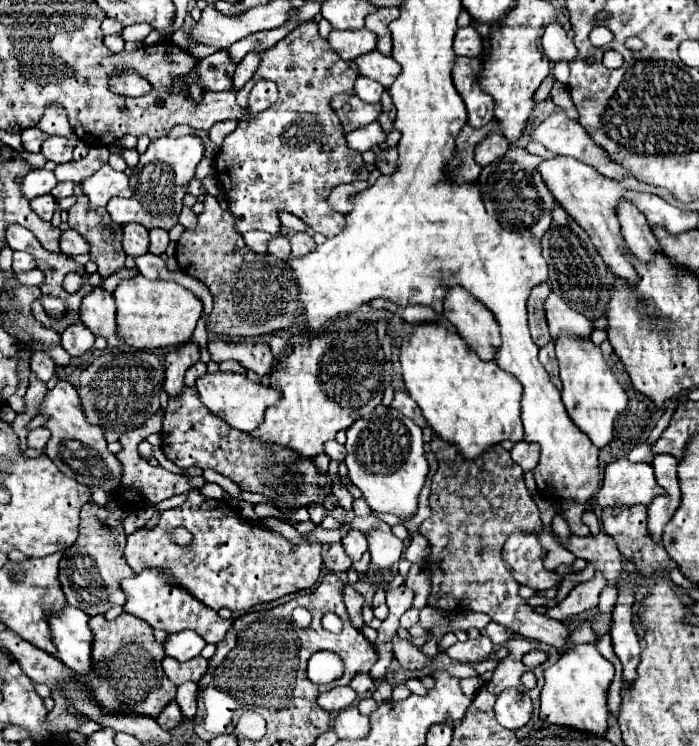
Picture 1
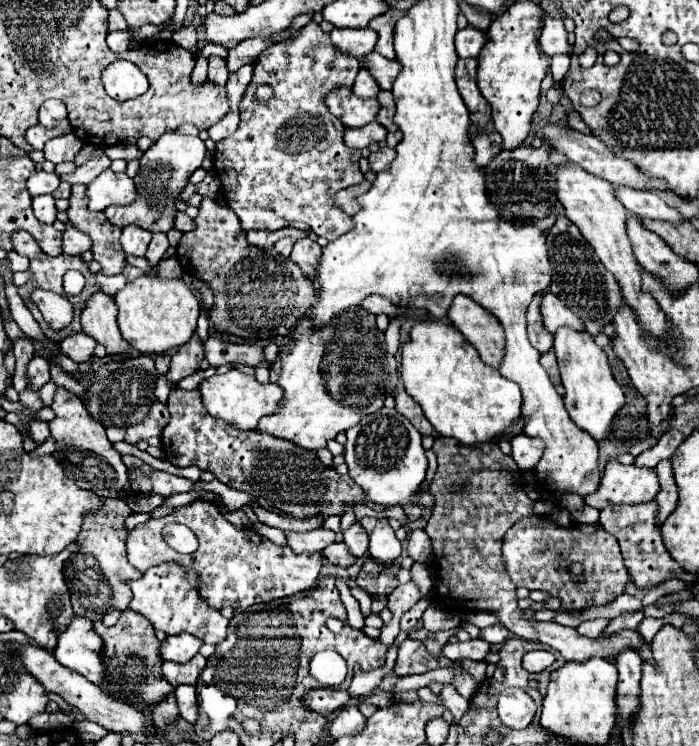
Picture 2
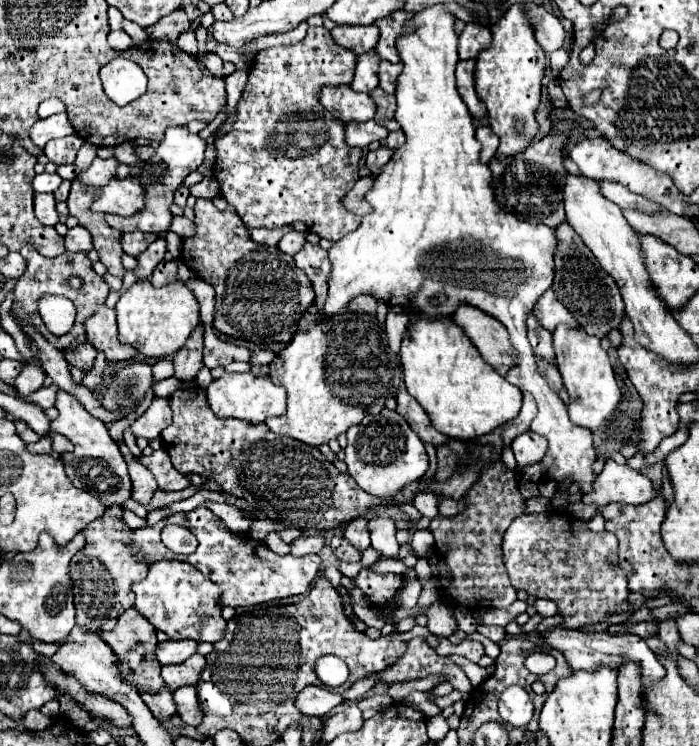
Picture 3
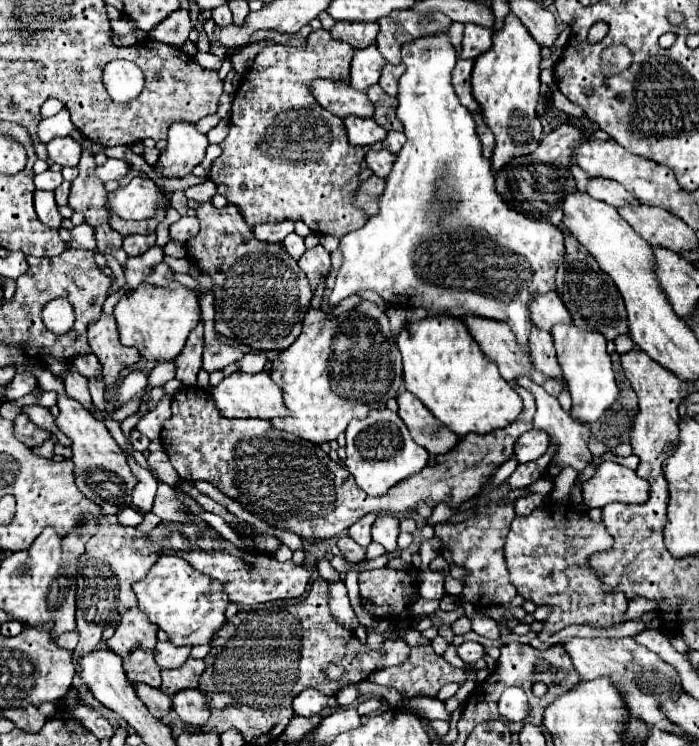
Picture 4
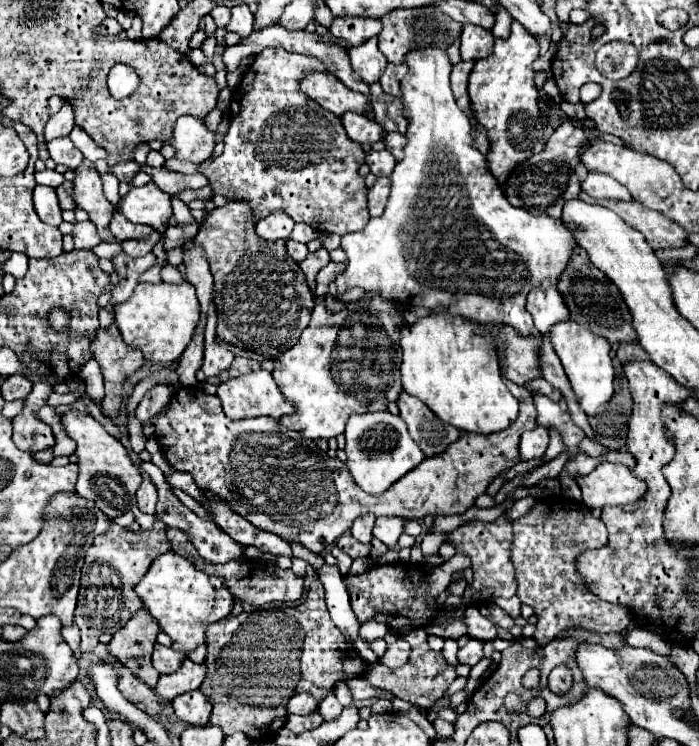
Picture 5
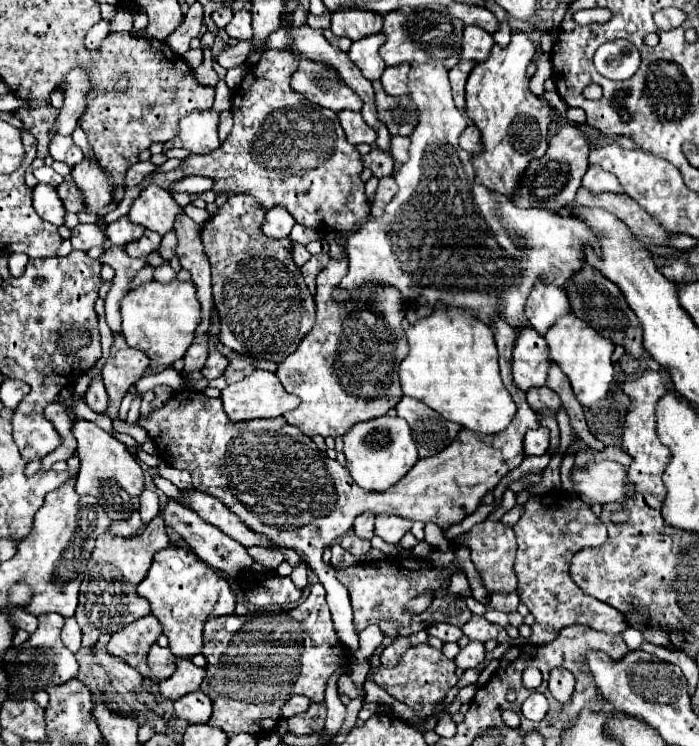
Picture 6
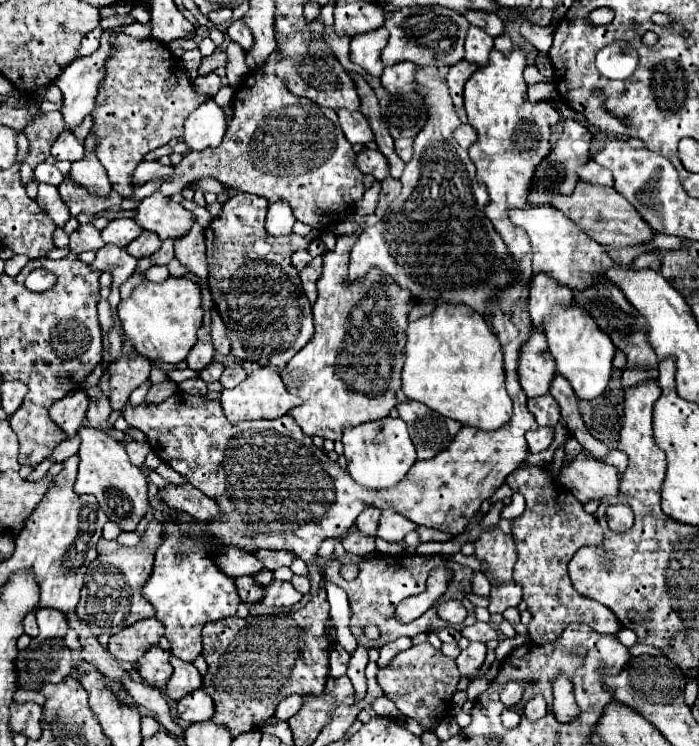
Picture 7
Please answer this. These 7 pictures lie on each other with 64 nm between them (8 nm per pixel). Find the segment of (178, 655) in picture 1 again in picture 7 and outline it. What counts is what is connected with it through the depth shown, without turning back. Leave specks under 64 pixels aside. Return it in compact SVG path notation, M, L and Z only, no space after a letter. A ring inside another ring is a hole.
M152 646L134 664L134 670L150 686L164 688L168 684L170 676L172 676L172 666L170 666L170 660L168 658L170 658L170 652L164 652L160 646Z

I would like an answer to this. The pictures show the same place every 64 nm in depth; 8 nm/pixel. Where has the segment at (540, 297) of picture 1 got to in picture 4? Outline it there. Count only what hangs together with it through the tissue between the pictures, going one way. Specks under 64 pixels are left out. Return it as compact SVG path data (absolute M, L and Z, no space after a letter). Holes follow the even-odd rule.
M532 328L530 334L530 354L532 354L532 364L536 370L540 370L546 378L556 378L562 382L566 388L566 382L562 378L562 368L556 360L556 350L552 336L548 332L540 332L538 328Z

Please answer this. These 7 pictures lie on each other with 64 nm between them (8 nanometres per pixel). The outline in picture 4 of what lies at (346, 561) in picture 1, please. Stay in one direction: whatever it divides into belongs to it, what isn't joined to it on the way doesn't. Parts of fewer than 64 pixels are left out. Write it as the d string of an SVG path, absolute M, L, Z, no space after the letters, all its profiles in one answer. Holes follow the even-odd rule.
M340 536L338 538L338 542L336 542L336 546L340 548L340 552L344 554L344 558L348 560L348 562L362 562L364 558L366 558L366 548L362 548L360 544L356 544L350 536Z

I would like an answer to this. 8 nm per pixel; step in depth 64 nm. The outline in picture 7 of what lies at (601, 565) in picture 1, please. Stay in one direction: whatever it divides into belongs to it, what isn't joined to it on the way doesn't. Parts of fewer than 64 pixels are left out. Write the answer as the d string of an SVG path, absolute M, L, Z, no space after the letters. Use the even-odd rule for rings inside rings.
M518 466L508 478L506 484L510 488L518 488L526 500L526 510L522 516L512 522L512 538L516 544L518 560L514 564L514 580L524 590L524 600L532 614L528 624L528 634L534 644L548 644L564 632L564 628L572 622L582 622L594 628L600 634L616 634L620 630L620 622L608 608L602 604L580 596L570 578L568 578L568 562L582 546L602 544L604 534L598 520L584 512L580 500L576 500L570 492L558 488L556 506L550 506L550 498L544 494L544 488L556 488L552 482L550 470L546 466Z

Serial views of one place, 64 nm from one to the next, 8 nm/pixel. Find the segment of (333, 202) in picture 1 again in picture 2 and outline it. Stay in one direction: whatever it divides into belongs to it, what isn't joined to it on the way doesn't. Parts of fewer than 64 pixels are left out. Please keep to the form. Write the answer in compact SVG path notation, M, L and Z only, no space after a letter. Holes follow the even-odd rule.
M362 180L360 184L356 184L356 186L352 186L352 188L340 190L340 192L336 194L336 206L338 206L340 210L344 210L346 214L354 216L354 214L358 212L358 208L360 208L360 204L358 204L356 198L358 198L360 194L368 192L368 188L370 188L370 182L368 182L368 180Z

